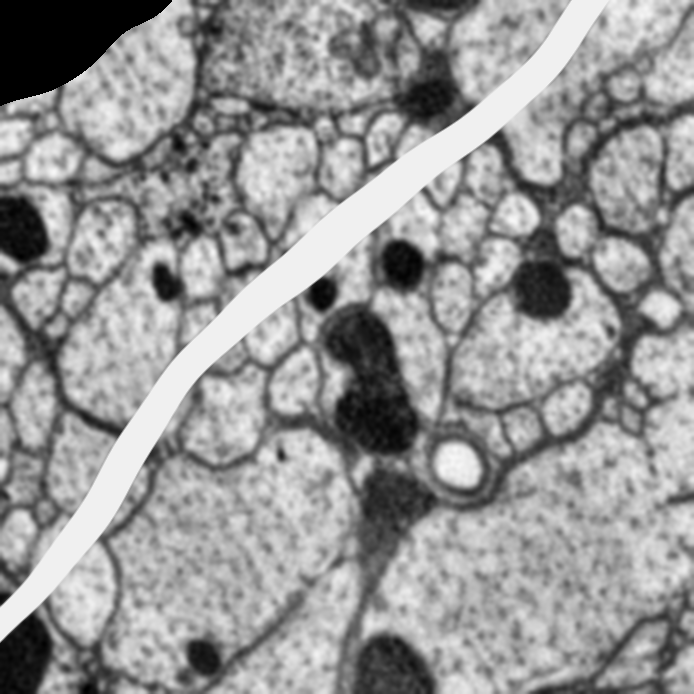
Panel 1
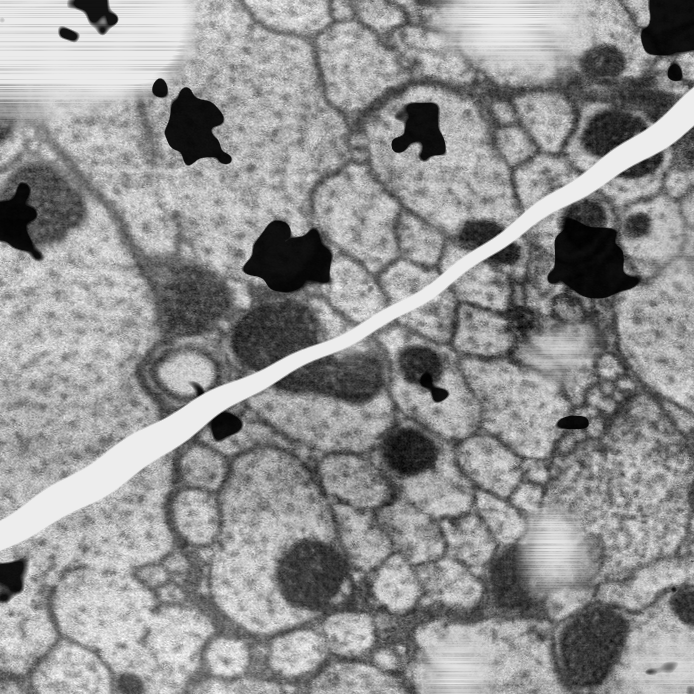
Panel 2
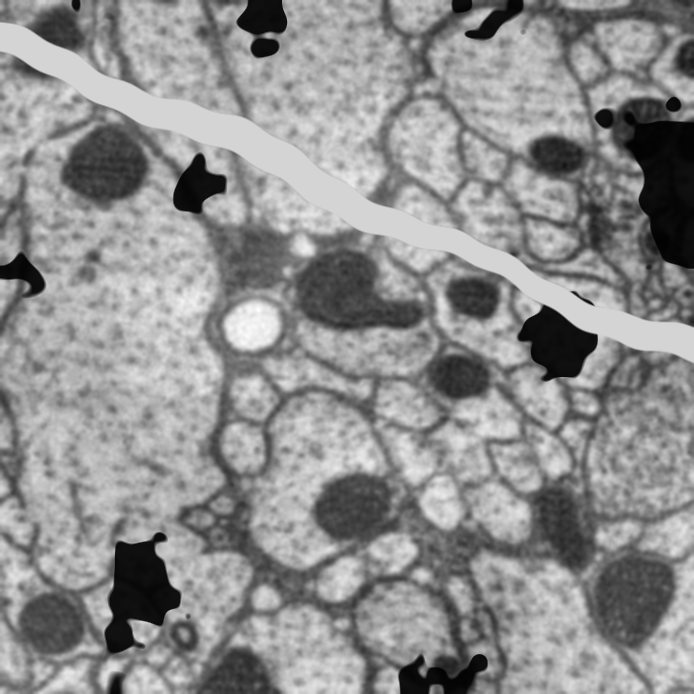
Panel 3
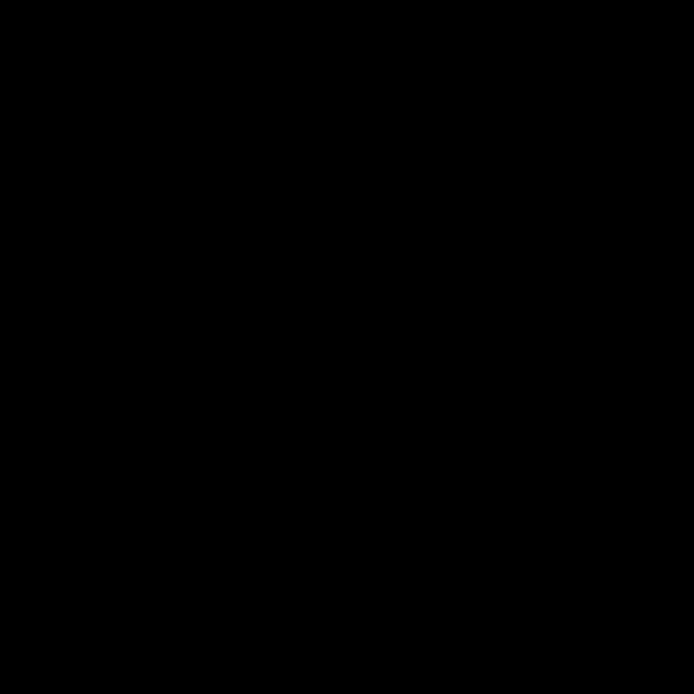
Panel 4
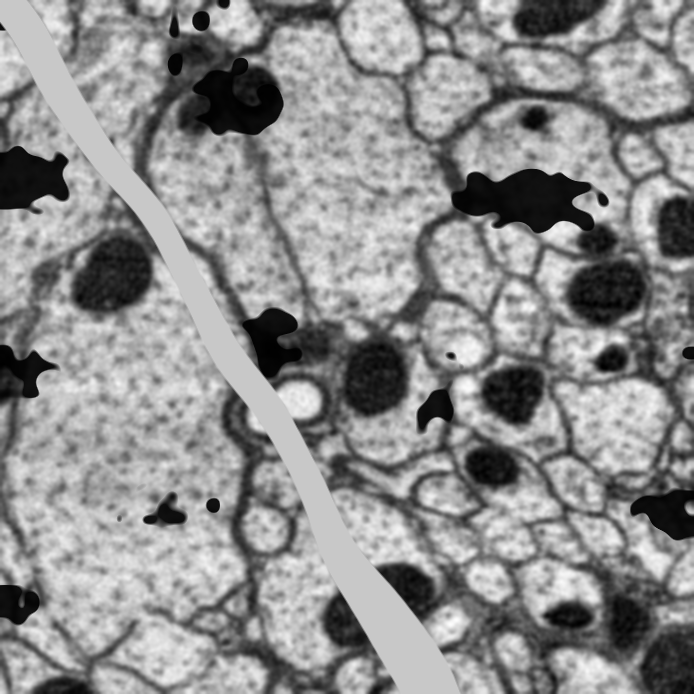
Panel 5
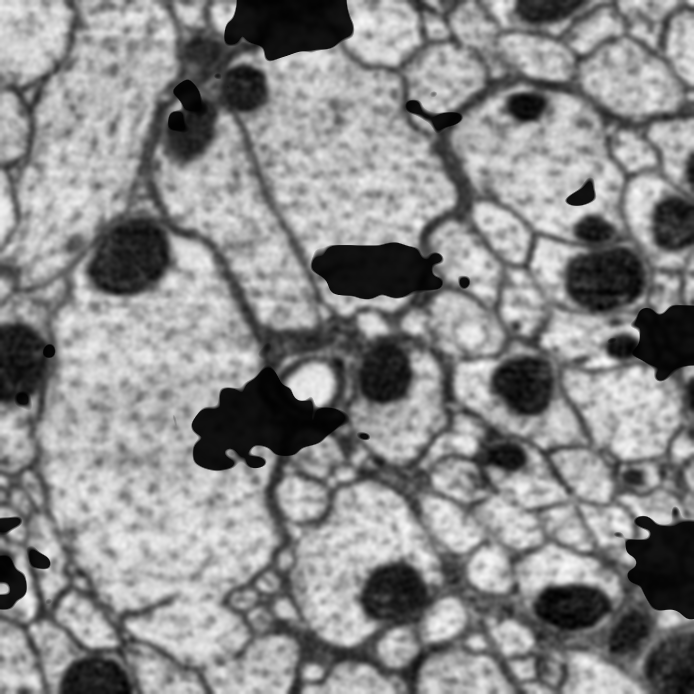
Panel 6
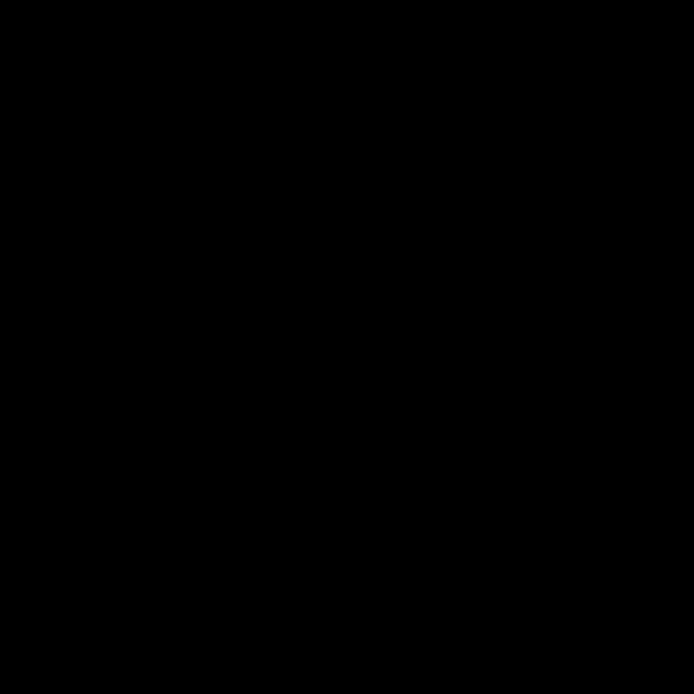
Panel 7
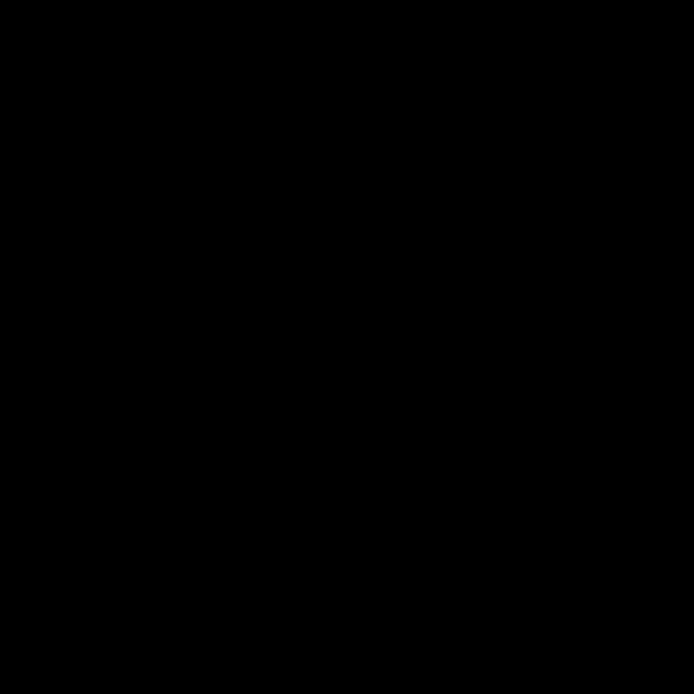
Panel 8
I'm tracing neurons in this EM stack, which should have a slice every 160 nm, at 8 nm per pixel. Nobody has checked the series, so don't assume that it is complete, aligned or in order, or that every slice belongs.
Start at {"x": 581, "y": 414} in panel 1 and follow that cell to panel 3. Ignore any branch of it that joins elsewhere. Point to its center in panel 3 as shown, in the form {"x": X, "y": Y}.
{"x": 242, "y": 445}

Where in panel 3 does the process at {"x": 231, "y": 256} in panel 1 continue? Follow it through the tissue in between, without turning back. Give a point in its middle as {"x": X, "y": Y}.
{"x": 549, "y": 242}

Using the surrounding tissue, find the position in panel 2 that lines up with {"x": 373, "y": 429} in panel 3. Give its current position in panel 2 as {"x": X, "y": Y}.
{"x": 336, "y": 510}

